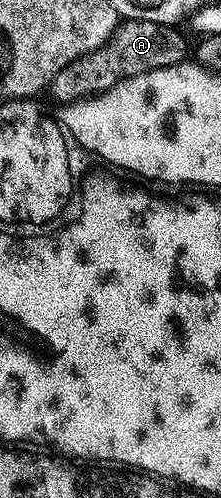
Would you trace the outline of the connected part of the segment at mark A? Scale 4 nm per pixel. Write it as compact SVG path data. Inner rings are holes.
M122 20L117 30L95 51L63 67L63 71L59 71L55 79L51 79L51 83L47 86L47 93L58 101L58 106L68 107L82 99L107 92L123 79L131 79L135 75L143 75L147 71L155 71L163 67L180 65L186 60L187 53L185 53L185 37L178 29L157 22Z

